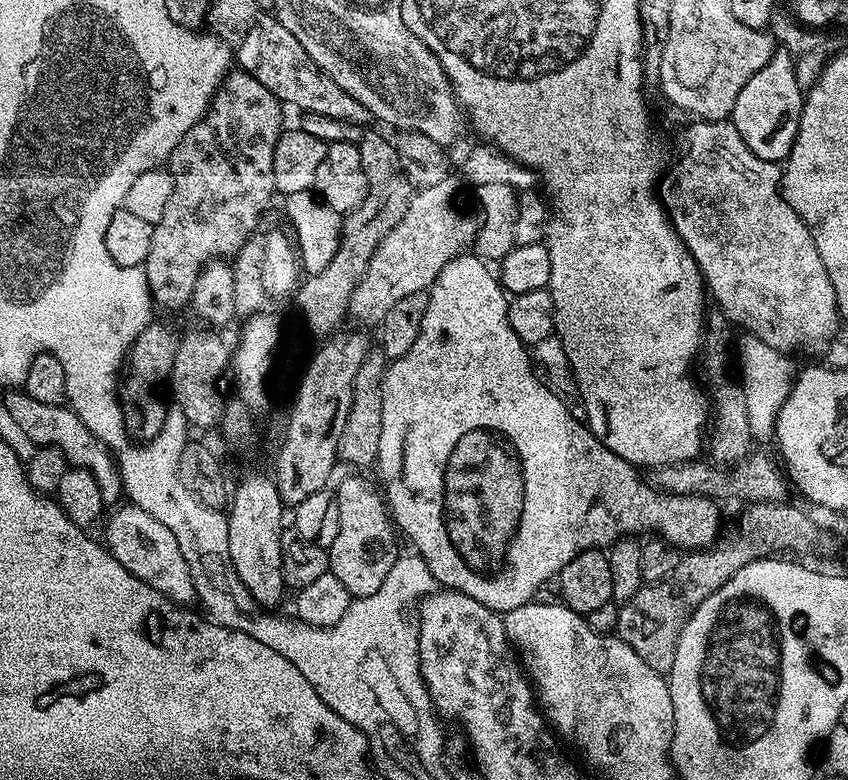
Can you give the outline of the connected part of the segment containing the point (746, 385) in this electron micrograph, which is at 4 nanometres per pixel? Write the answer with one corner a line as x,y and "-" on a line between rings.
744,334
741,337
736,344
736,356
740,359
738,380
744,389
750,434
753,441
771,441
776,434
778,414
792,392
792,385
796,383
798,368
792,365
793,357
789,353
774,350
774,346
768,346
762,338
751,334

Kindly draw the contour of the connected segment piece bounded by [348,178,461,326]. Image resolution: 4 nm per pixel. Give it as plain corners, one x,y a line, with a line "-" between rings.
449,178
438,182
438,186
421,188
410,202
410,210
386,238
374,250
362,282
354,288
348,303
348,316
356,319
360,326
379,325
386,318
386,310
394,306
406,294
427,292
442,270
461,251
460,220
456,217
456,184

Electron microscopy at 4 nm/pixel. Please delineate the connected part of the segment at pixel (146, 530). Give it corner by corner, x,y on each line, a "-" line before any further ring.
131,502
125,505
125,508
112,510
117,512
109,511
108,521
107,516
103,521
102,540
108,551
119,564
134,574
134,578
146,582
146,586
157,588
166,599
175,604
191,605
197,599
196,590
192,585
190,566
186,566
186,558
182,558
182,550
178,550
178,538
174,538
174,534
170,534
169,528
162,526
158,518
146,514
146,510

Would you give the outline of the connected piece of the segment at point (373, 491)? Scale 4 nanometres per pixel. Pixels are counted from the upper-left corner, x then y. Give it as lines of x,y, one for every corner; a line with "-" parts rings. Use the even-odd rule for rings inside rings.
348,476
334,488
338,502
338,538
334,538
328,549
328,571
346,586
353,598
374,594
386,574
390,574
390,566
394,566
398,555
398,532
390,509
381,489
373,484
364,476

